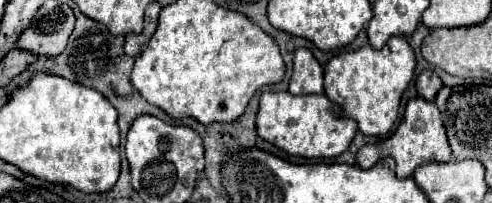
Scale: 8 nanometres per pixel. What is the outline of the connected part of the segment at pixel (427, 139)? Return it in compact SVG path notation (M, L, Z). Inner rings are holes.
M411 98L405 108L405 116L399 124L399 128L383 142L379 144L367 144L357 152L357 164L361 168L371 168L377 160L391 156L397 162L397 176L409 178L413 176L415 168L425 162L449 162L451 160L451 148L445 136L445 128L441 122L441 114L433 102L427 102L423 98Z

